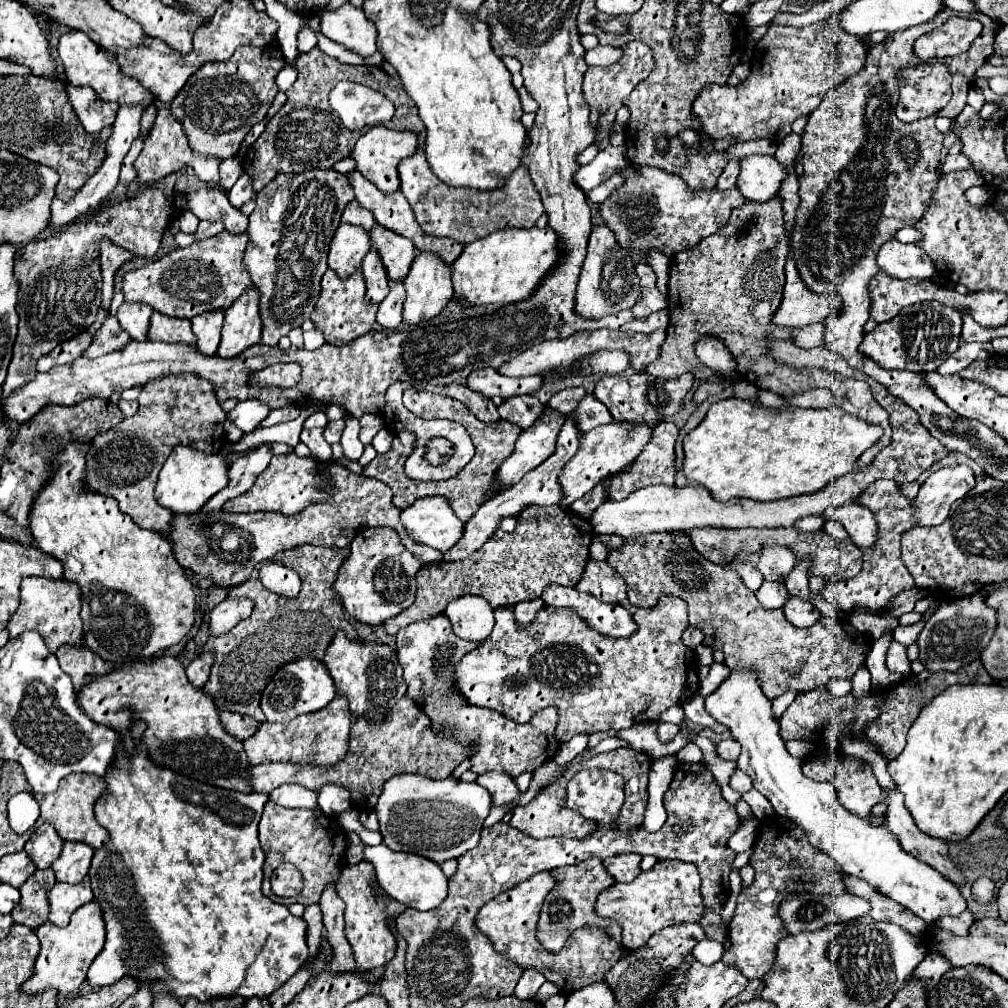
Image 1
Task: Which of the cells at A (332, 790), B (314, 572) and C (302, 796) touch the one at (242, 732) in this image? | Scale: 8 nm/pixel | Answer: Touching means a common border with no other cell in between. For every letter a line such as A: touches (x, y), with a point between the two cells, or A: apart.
A: apart
B: touches (241, 713)
C: apart

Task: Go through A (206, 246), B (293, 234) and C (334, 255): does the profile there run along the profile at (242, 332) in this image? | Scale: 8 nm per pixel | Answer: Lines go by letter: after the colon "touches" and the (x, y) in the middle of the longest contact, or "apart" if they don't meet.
A: touches (238, 297)
B: touches (259, 312)
C: apart

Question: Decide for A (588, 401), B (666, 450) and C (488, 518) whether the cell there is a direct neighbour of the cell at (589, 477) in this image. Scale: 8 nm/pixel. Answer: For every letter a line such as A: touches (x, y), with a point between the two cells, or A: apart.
A: touches (597, 426)
B: touches (638, 455)
C: touches (563, 468)

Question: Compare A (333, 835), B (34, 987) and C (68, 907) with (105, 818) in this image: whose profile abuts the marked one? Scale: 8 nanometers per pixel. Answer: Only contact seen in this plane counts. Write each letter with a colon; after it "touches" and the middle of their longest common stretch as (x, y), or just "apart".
A: touches (264, 853)
B: touches (104, 937)
C: touches (91, 887)

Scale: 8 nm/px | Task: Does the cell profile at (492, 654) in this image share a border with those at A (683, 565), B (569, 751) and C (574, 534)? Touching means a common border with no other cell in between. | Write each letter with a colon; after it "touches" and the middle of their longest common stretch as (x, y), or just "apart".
A: touches (668, 594)
B: touches (575, 735)
C: touches (502, 606)

